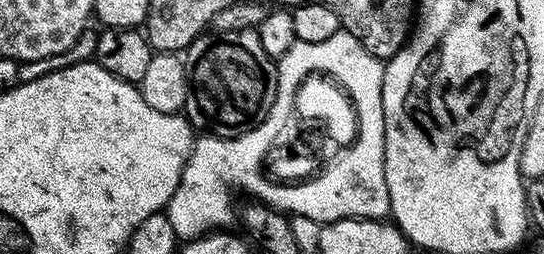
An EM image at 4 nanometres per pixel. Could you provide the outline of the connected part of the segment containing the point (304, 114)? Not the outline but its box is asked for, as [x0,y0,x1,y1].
[167,31,390,238]

